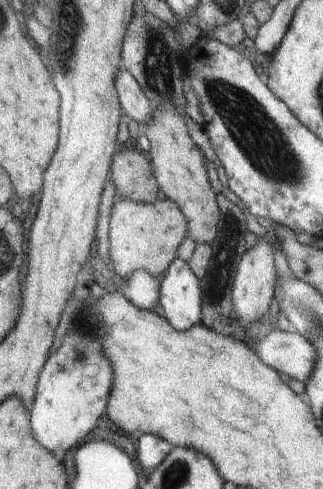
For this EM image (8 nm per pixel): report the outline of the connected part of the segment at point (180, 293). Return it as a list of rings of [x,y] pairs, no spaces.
[[[173,259],[161,281],[159,301],[165,319],[177,331],[185,331],[201,320],[200,280],[189,269],[188,261]]]

